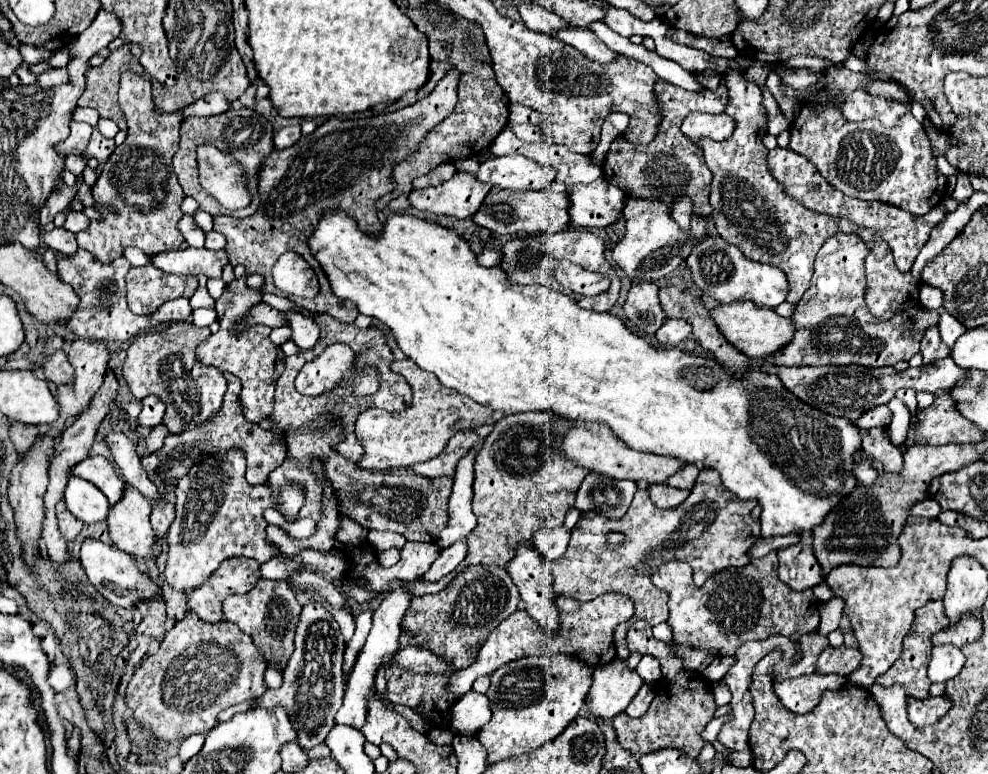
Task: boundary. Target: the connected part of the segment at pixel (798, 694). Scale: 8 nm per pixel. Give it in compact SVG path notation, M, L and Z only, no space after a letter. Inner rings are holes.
M810 673L794 679L784 679L776 683L774 689L786 709L794 713L808 713L820 703L820 697L826 689L832 689L832 691L840 689L844 683L846 683L844 677Z

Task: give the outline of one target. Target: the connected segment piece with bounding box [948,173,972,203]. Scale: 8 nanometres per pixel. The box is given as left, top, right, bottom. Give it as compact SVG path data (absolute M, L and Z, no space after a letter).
M958 173L956 177L958 177L956 189L954 189L952 195L948 195L948 197L954 199L954 201L958 201L958 203L964 203L964 201L968 201L968 197L972 195L972 185L970 185L970 181L968 181L968 175Z

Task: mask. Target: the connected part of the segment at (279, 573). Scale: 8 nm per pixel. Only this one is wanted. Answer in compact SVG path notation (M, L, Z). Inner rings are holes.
M274 557L270 561L260 563L260 575L264 579L288 579L298 567L300 567L300 561L290 561L286 557Z

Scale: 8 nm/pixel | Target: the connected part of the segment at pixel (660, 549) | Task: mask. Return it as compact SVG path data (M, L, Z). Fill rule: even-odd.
M712 469L700 471L700 475L698 475L698 479L694 483L694 489L690 491L688 499L682 501L682 505L678 505L674 509L668 509L668 511L666 509L658 509L650 501L648 491L646 491L646 483L638 483L636 497L634 497L630 509L626 511L626 515L622 519L610 521L610 519L604 519L604 517L600 517L600 515L596 515L592 511L582 513L580 521L572 529L572 535L578 535L578 537L570 539L568 551L564 553L562 561L543 560L542 567L550 570L552 577L554 577L554 593L556 595L566 595L566 597L572 597L572 599L578 599L578 601L592 601L592 599L608 593L608 591L616 591L616 593L622 593L628 599L632 599L634 615L628 621L617 626L614 632L616 657L618 659L627 659L630 656L630 651L626 645L626 629L632 623L636 623L638 619L644 619L650 625L658 625L658 623L668 619L668 605L666 605L668 603L668 593L660 591L650 581L650 575L644 575L640 571L654 569L658 565L666 565L666 561L686 561L692 567L692 571L694 571L694 585L702 587L704 581L710 575L714 575L714 573L718 573L718 571L722 571L726 567L742 567L742 565L746 565L750 561L748 549L760 537L760 523L758 523L758 519L750 517L750 511L752 511L754 505L756 505L756 501L742 501L742 499L734 497L734 493L726 491L722 487L720 475L716 471L712 471ZM610 531L624 533L626 541L618 549L610 549L608 551L602 545L604 545L604 537Z

